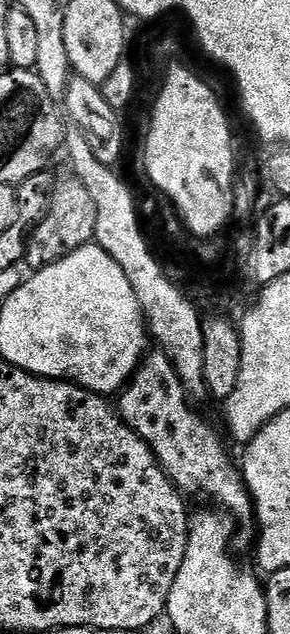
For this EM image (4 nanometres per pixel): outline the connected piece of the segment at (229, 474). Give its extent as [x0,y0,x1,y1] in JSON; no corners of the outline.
[116,349,255,523]

